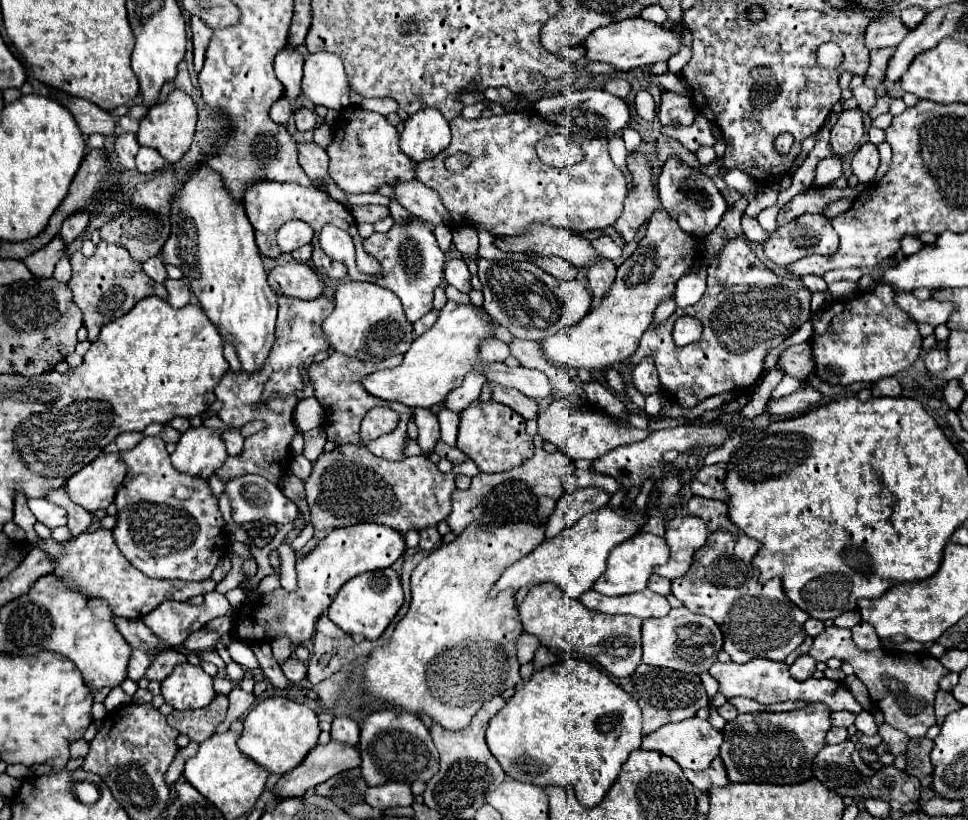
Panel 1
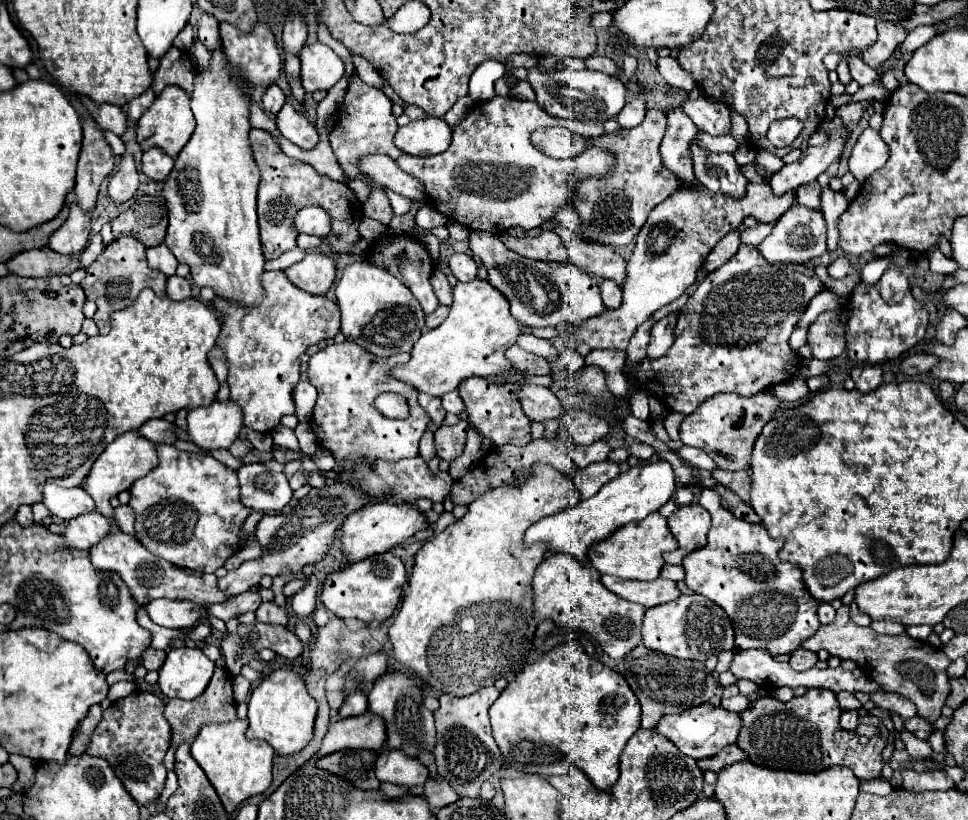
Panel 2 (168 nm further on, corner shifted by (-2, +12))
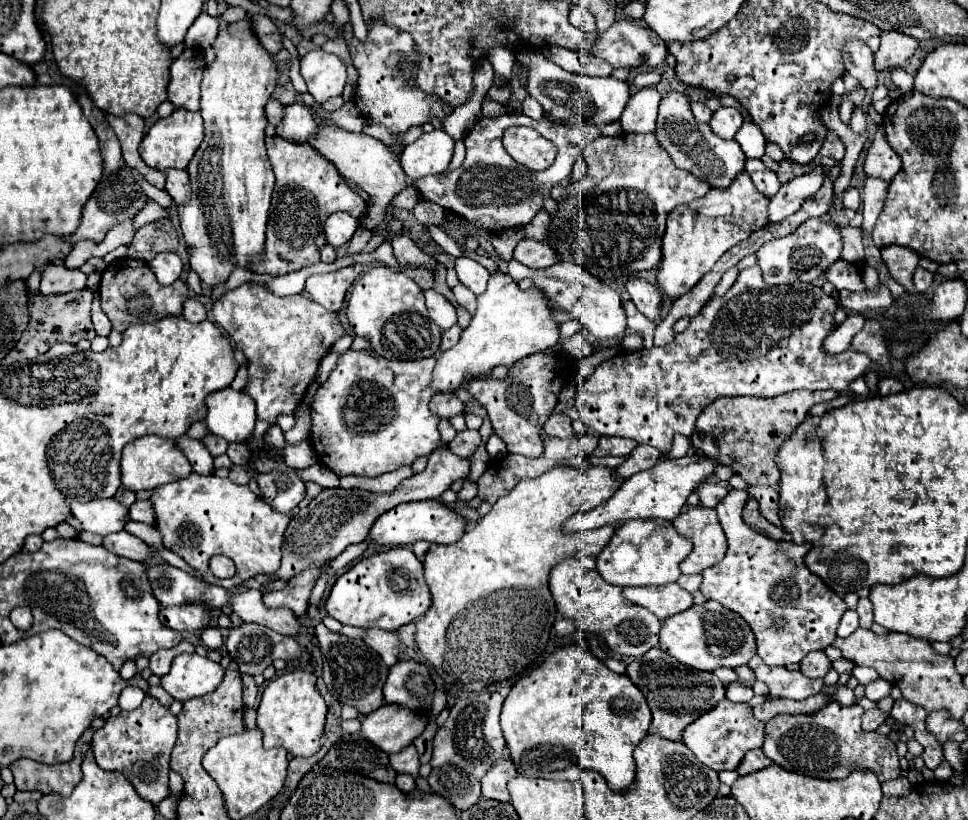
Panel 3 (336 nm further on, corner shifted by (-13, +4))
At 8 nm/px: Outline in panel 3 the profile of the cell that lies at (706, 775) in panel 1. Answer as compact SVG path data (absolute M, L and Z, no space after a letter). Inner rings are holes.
M750 750L750 752L742 758L742 764L738 764L736 772L738 772L740 776L744 776L744 774L752 774L752 772L756 772L756 770L762 770L762 768L766 768L766 766L770 766L770 764L772 764L772 760L766 758L762 750Z

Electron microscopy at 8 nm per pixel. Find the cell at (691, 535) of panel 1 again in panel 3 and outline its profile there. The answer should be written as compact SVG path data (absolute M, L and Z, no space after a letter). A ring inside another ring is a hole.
M688 508L672 524L694 544L690 556L680 564L682 574L700 574L724 558L726 536L714 508Z

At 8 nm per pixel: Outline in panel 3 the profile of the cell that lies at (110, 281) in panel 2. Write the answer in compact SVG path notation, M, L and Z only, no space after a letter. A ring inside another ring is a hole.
M130 258L124 260L124 264L116 268L110 266L102 272L102 282L98 292L100 292L102 310L112 322L112 332L108 336L110 346L118 346L122 342L122 332L136 322L156 322L168 314L174 316L182 314L182 304L190 296L190 288L182 280L176 280L170 286L162 286L158 284L154 272L146 262L130 260Z

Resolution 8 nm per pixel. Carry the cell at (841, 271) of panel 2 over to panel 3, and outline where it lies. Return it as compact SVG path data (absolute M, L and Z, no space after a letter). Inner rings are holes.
M866 178L866 184L862 190L862 212L864 212L864 222L860 226L862 234L866 236L872 234L872 228L882 210L882 204L885 204L888 188L889 182L878 178Z

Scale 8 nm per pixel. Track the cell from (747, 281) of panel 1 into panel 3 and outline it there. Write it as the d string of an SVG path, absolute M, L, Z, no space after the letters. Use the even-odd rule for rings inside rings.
M758 266L744 268L738 280L724 296L712 296L702 312L694 316L684 332L672 344L650 350L620 352L614 358L596 366L594 374L577 386L574 406L580 420L590 432L602 436L620 436L648 444L664 454L670 452L672 438L682 434L692 436L700 412L722 396L778 396L792 390L836 390L844 392L846 386L862 376L872 360L866 354L846 350L836 356L822 352L824 338L834 330L832 314L838 310L836 300L822 288L806 282L786 284L782 288L766 288Z

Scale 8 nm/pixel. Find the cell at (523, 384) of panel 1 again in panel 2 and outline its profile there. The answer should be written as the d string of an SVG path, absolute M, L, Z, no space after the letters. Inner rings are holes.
M475 278L459 286L459 290L457 286L453 288L453 306L447 320L439 328L421 334L413 346L409 364L391 370L397 380L431 396L443 396L455 390L461 380L471 376L493 378L495 374L507 370L505 350L523 334L523 324L509 312L509 300L487 280Z

